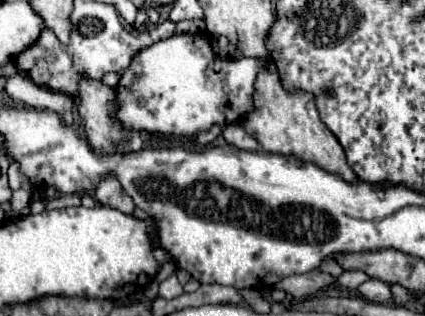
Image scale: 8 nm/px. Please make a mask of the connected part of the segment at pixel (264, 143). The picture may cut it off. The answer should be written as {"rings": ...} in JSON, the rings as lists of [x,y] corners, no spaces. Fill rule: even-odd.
{"rings":[[[271,61],[267,73],[259,73],[255,85],[255,111],[247,115],[243,121],[245,131],[259,141],[263,151],[277,155],[293,155],[301,161],[315,163],[333,175],[343,175],[347,183],[357,183],[357,175],[347,163],[345,151],[335,139],[333,133],[321,123],[319,113],[315,109],[315,99],[311,93],[287,93],[281,87],[277,67]]]}

